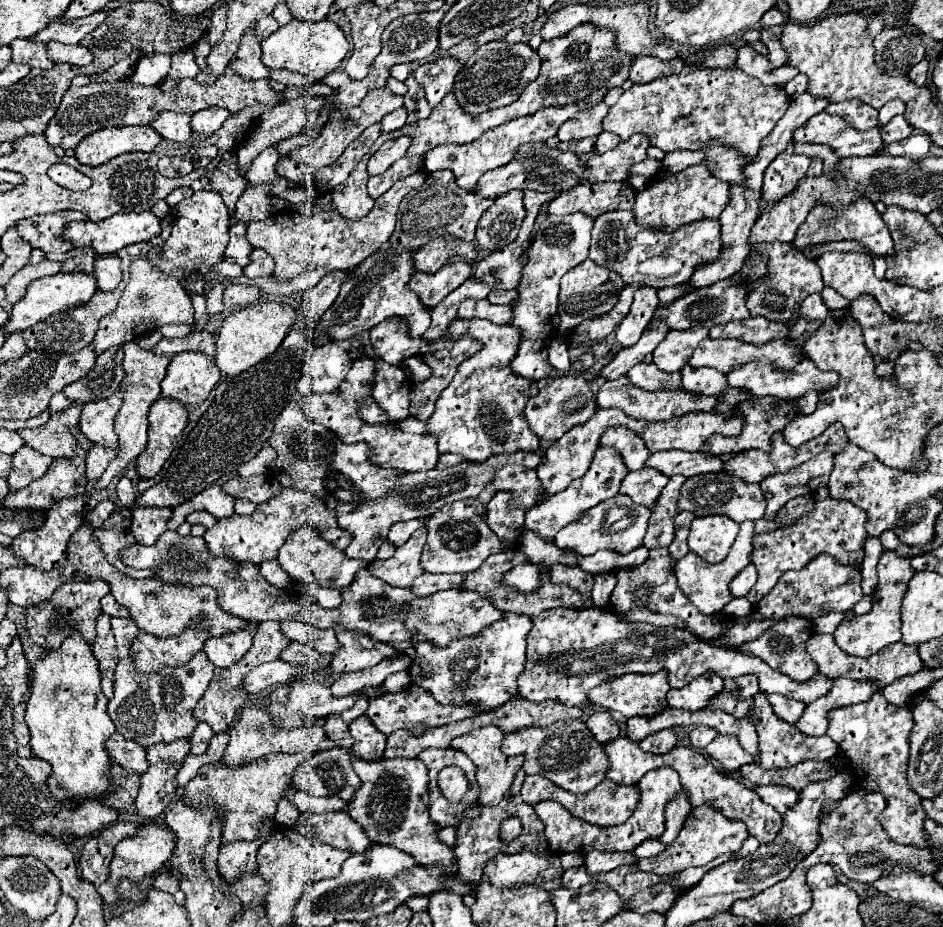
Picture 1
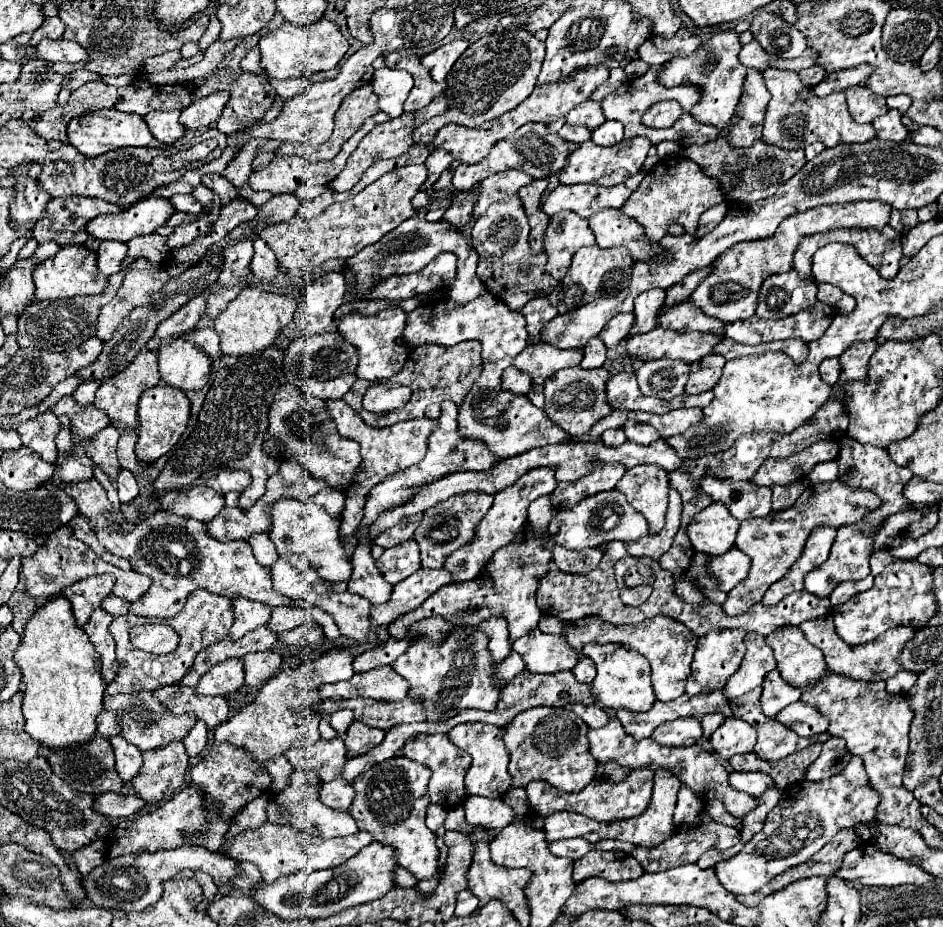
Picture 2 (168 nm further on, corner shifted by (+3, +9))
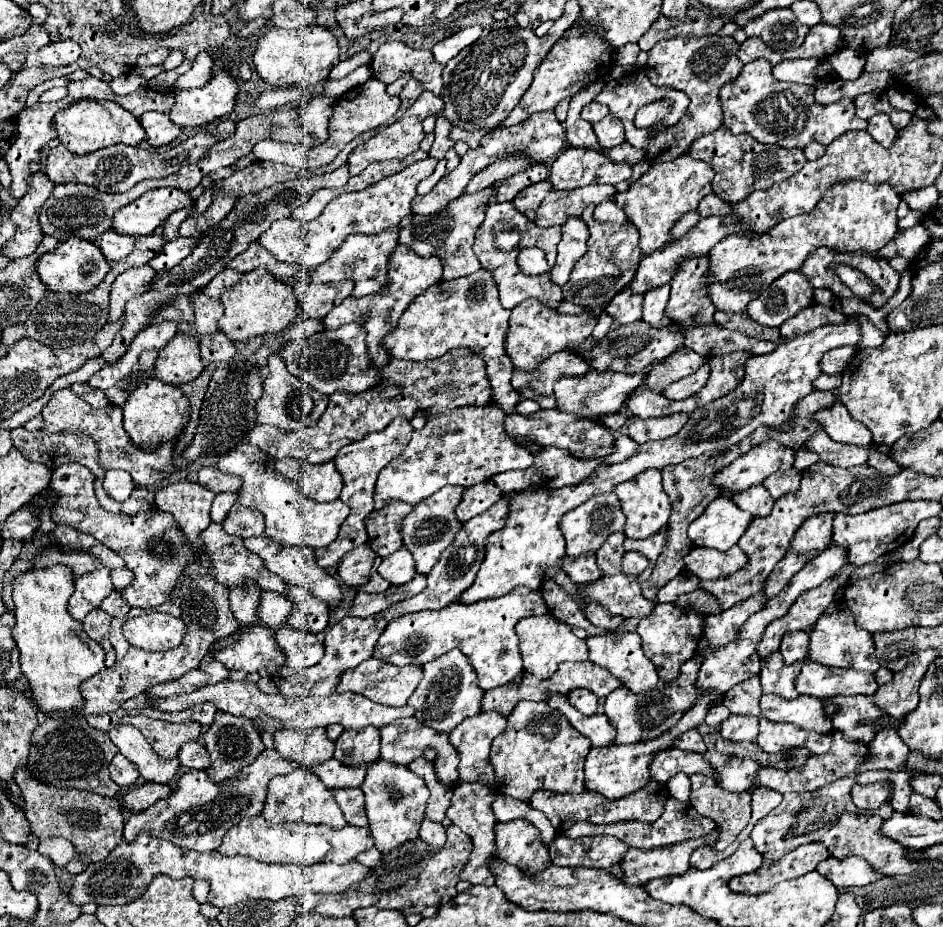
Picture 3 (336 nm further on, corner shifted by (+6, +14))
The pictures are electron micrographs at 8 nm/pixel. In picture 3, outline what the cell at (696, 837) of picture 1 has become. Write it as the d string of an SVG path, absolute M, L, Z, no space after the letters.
M717 830L703 840L689 840L669 848L657 850L637 850L629 848L623 860L623 882L629 886L643 886L649 880L661 876L679 876L681 872L689 870L689 856L697 846L713 846L717 840Z

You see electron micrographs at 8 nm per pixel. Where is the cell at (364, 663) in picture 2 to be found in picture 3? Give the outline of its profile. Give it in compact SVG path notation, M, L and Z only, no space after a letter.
M515 588L511 594L483 600L475 604L453 602L443 610L425 610L415 614L405 614L387 624L375 646L375 658L381 658L395 666L417 664L423 666L431 660L437 660L445 652L457 648L473 666L479 686L483 692L503 686L511 682L517 674L523 672L519 640L515 634L515 624L525 616L541 616L547 614L547 604L539 590L531 588Z

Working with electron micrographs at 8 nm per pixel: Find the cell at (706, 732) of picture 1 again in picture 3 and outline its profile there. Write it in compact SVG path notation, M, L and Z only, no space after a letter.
M717 702L717 704L713 704L713 706L709 708L709 714L707 714L707 718L705 718L705 724L709 724L709 726L719 726L719 724L725 722L729 716L731 716L731 712L729 712L721 702Z

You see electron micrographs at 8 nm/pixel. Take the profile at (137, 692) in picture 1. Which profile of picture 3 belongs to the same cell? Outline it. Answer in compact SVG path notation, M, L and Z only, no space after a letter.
M139 714L139 716L125 716L121 724L131 724L139 728L141 734L147 738L147 742L153 746L153 750L165 760L175 758L185 742L197 742L201 736L201 726L197 722L169 724Z

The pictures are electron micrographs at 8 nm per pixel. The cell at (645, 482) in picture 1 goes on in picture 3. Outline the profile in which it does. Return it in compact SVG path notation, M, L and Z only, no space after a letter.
M647 470L639 476L635 476L633 480L621 482L615 486L613 492L617 494L621 508L623 508L623 514L627 516L627 522L623 528L627 538L643 540L643 538L657 534L661 528L667 526L667 520L671 514L671 504L669 504L669 496L665 494L665 490L661 486L661 472L659 470Z

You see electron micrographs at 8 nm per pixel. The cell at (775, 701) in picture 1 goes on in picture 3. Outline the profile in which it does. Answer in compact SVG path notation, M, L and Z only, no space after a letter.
M773 652L765 664L761 664L761 686L767 694L777 694L781 698L797 698L799 692L793 688L793 680L797 678L797 672L801 670L801 664L785 664L781 660L781 652Z

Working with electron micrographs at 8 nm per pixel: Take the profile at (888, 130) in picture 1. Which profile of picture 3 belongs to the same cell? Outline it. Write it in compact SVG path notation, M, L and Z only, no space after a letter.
M875 114L873 118L869 118L869 134L873 136L875 142L879 142L881 146L891 146L895 136L897 136L897 130L893 128L893 124L889 122L889 116L885 114Z

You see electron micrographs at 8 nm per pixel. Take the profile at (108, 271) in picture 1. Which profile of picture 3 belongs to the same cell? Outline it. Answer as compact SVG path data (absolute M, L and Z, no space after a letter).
M107 230L101 236L99 248L109 262L117 262L117 260L123 260L125 256L129 256L133 252L133 242L135 242L133 236L125 236L125 234Z

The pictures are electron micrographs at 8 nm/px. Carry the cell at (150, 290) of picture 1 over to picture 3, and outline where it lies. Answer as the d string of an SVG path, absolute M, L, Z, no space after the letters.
M145 264L141 268L125 270L123 274L119 274L111 286L109 322L119 320L125 314L125 304L133 296L141 296L141 292L145 292L145 288L149 288L153 278L155 278L155 270L149 264Z

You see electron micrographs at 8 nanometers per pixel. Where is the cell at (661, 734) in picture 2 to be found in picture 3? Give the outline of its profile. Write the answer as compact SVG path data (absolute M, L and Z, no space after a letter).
M687 730L683 736L679 736L675 742L675 748L689 750L689 752L701 752L701 754L707 750L705 742L697 730Z

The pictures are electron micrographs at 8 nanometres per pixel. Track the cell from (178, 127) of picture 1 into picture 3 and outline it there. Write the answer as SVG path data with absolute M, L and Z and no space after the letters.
M161 112L143 114L141 126L147 132L147 138L145 138L147 144L153 148L161 148L161 146L171 144L181 132L181 128L177 124L173 124L167 114L161 114Z

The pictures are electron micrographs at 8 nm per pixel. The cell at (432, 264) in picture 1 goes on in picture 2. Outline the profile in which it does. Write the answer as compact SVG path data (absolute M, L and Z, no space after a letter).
M474 191L460 193L458 201L444 211L442 221L448 223L448 225L452 225L454 229L460 229L460 231L466 229L468 223L470 223L470 219L472 219L470 213L472 213L472 205L474 203L476 203L476 193Z

